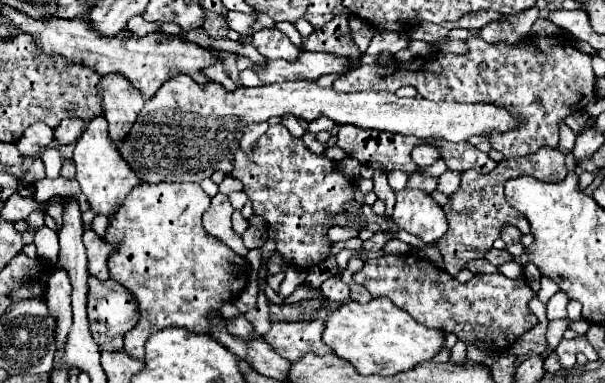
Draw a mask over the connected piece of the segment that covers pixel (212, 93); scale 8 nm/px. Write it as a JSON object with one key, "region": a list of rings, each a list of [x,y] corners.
{"region":[[[177,75],[167,81],[155,97],[145,101],[145,107],[129,137],[117,145],[117,149],[145,183],[199,183],[215,171],[225,171],[227,175],[231,173],[231,157],[239,147],[245,125],[269,121],[271,117],[283,117],[285,113],[307,123],[327,117],[339,125],[415,135],[419,139],[441,137],[451,143],[467,141],[473,135],[487,135],[491,131],[505,133],[505,129],[509,131],[519,125],[517,119],[513,119],[505,109],[483,103],[433,103],[423,97],[401,99],[387,91],[337,93],[333,87],[319,87],[311,81],[285,81],[257,89],[243,87],[227,93],[219,83],[207,83],[201,87],[191,77]]]}

